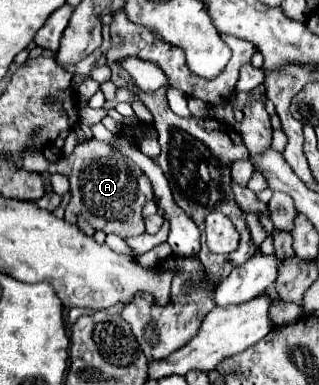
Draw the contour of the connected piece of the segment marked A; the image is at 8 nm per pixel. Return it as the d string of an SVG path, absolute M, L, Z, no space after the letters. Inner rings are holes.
M90 139L82 145L76 145L70 159L62 159L56 165L46 163L46 167L48 171L58 171L70 179L72 199L64 215L68 223L76 225L78 217L82 217L94 229L102 229L104 233L116 233L120 237L144 233L142 209L146 201L152 199L152 185L144 171L140 171L116 149L108 147L102 141Z

